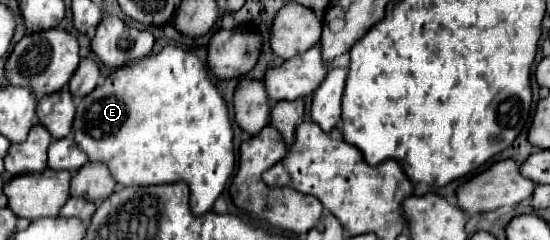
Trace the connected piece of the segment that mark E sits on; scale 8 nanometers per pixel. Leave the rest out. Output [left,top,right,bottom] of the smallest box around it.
[73,45,235,215]

